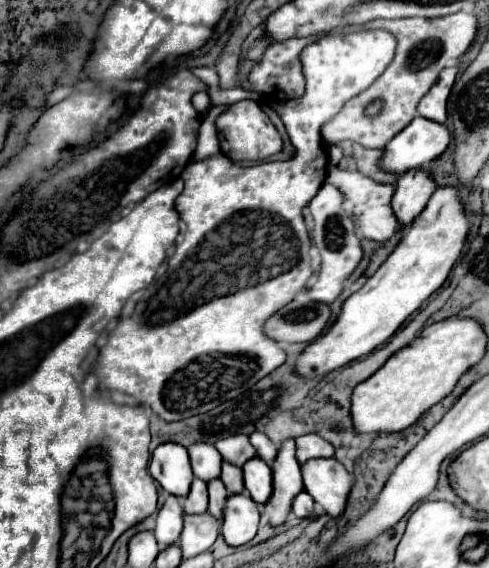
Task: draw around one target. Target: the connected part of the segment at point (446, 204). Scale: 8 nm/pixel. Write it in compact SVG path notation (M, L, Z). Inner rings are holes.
M458 185L438 187L424 211L412 221L408 233L402 237L392 255L360 291L346 299L336 323L304 349L298 357L296 371L306 377L324 377L326 373L344 367L382 345L412 313L422 307L434 291L444 285L462 253L468 231L470 219L458 193Z

